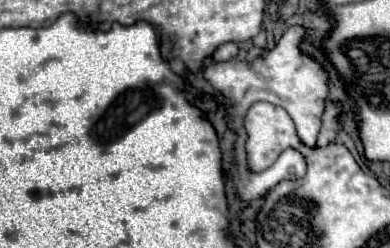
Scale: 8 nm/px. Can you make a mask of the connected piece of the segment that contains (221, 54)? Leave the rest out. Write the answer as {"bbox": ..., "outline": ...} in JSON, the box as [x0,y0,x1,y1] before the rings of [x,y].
{"bbox":[212,43,239,61],"outline":[[[225,43],[221,45],[215,52],[212,57],[216,59],[216,61],[228,61],[228,59],[232,59],[232,57],[236,57],[239,52],[239,47],[236,43]]]}

